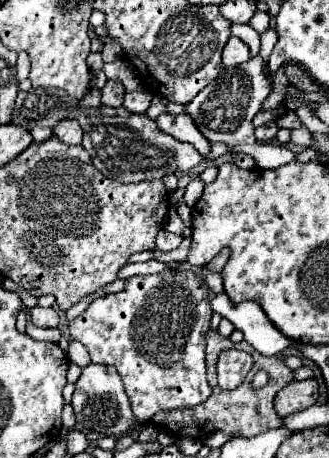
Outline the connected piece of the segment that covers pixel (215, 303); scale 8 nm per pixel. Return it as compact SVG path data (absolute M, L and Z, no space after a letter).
M221 293L211 299L211 309L221 317L229 319L235 325L235 329L243 331L245 341L263 355L281 355L291 345L291 339L287 339L265 317L263 309L255 301L235 305L225 293Z

